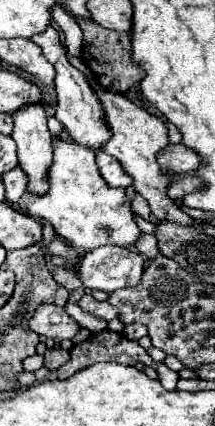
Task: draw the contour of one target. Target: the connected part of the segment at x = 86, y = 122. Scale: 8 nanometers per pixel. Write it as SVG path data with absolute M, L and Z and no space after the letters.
M49 26L45 32L35 34L31 40L43 50L43 56L49 62L53 62L53 66L57 70L57 76L55 76L55 86L57 86L57 112L55 112L55 118L67 128L69 136L75 142L79 142L79 144L83 144L87 148L99 150L101 142L105 142L105 138L109 138L109 128L105 128L101 104L91 94L91 86L89 86L87 78L75 66L69 64L67 52L65 52L65 48L63 48L63 44L59 40L59 32L53 26Z

